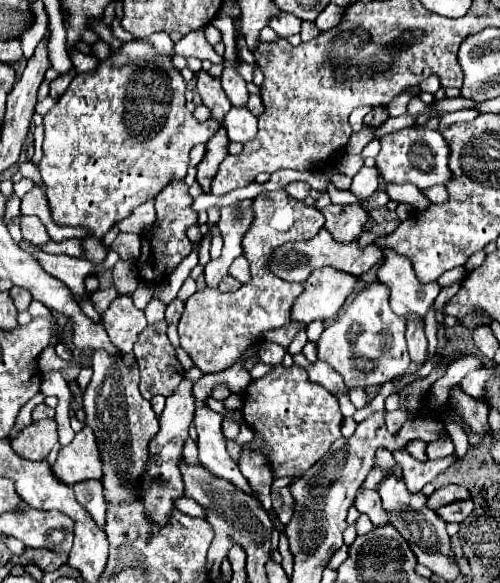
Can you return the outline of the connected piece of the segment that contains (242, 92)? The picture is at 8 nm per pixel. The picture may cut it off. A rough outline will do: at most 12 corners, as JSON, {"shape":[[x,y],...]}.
{"shape":[[239,58],[223,64],[221,86],[233,106],[245,106],[249,94],[235,68]]}

